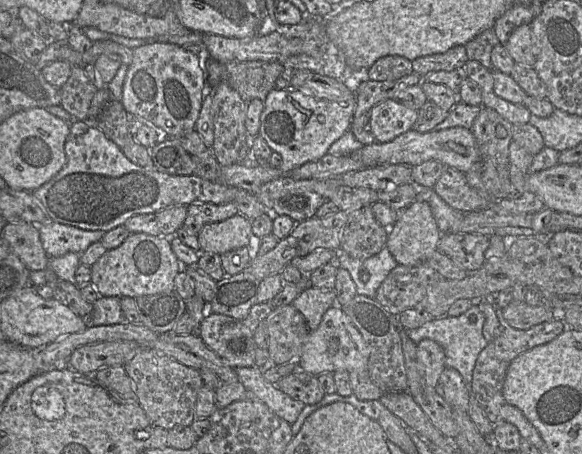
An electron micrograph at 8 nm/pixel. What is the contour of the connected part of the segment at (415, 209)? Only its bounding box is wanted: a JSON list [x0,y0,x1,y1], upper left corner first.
[386,200,442,267]

